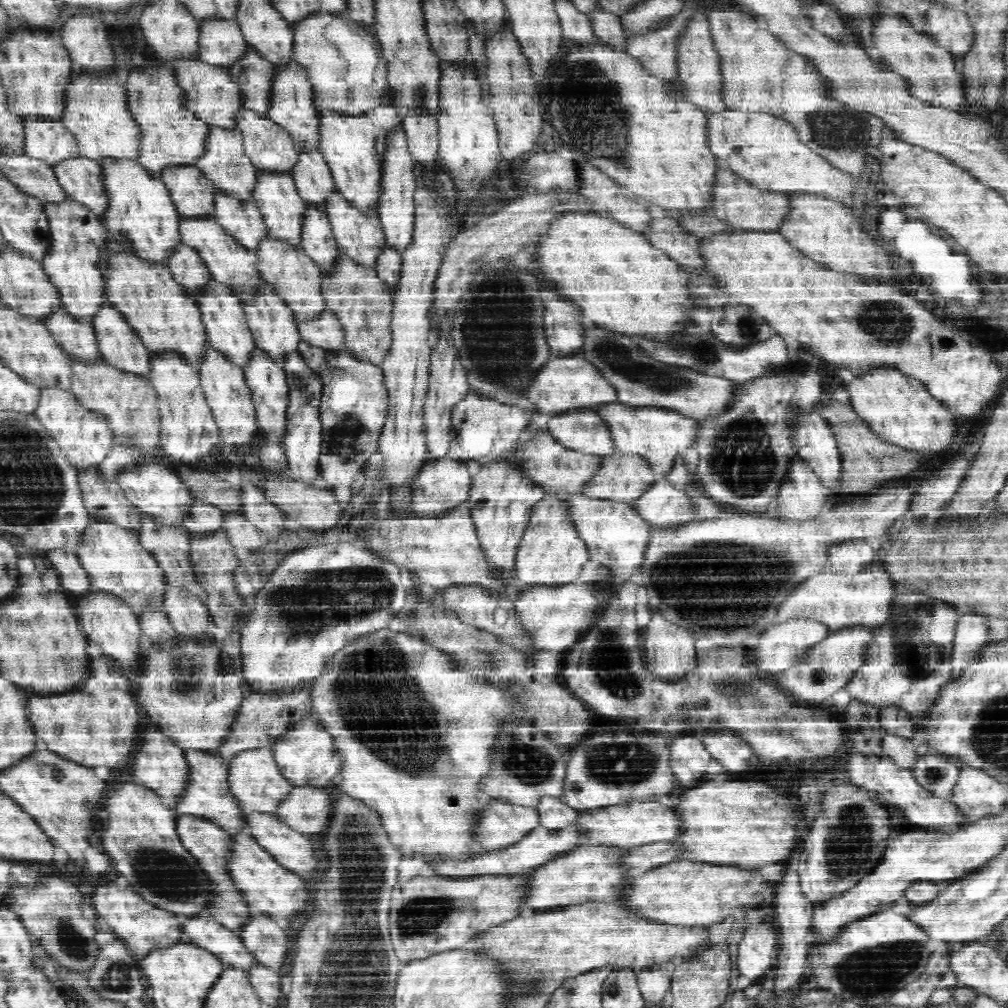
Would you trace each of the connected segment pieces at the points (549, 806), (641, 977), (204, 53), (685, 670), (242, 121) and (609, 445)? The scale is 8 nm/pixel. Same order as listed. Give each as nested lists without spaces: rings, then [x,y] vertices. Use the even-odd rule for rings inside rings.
[[[546,796],[536,808],[541,814],[541,826],[552,830],[574,825],[581,814],[562,797]]]
[[[652,966],[646,969],[635,969],[637,987],[645,1003],[660,1004],[669,991],[671,976],[666,966]]]
[[[205,21],[201,24],[198,60],[228,70],[248,56],[251,44],[244,38],[237,21]]]
[[[658,611],[653,612],[641,643],[647,668],[653,674],[658,674],[660,678],[665,678],[670,682],[684,680],[686,674],[692,673],[696,668],[699,652],[694,647],[694,644],[696,644],[694,634],[690,630],[678,626],[675,622],[666,620]],[[662,674],[676,674],[676,676],[662,676]]]
[[[244,109],[241,114],[238,114],[237,128],[243,136],[245,153],[261,173],[293,174],[294,168],[300,162],[300,153],[296,150],[290,133],[283,126],[268,120],[268,117],[265,115]]]
[[[596,407],[552,414],[547,425],[557,440],[574,450],[608,456],[615,453],[611,425]]]

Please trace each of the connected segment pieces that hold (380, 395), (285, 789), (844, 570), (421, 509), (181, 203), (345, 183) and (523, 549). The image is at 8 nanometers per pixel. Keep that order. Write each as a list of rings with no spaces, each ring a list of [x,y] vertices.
[[[302,341],[298,353],[322,379],[319,414],[323,426],[322,477],[343,503],[354,498],[354,482],[367,468],[372,454],[379,452],[379,437],[386,422],[389,394],[382,370],[356,359],[351,352],[330,352]]]
[[[271,746],[239,752],[231,761],[231,791],[240,800],[247,816],[252,813],[276,814],[289,796],[293,794],[295,783],[282,773]]]
[[[866,540],[844,542],[830,556],[832,556],[832,560],[830,560],[828,568],[832,566],[832,572],[852,576],[874,564],[876,548],[872,544],[868,544]]]
[[[446,457],[438,462],[426,463],[417,480],[420,496],[414,498],[414,511],[418,515],[432,517],[450,512],[458,506],[466,505],[473,484],[474,477],[470,474],[466,462]]]
[[[196,165],[166,169],[161,178],[181,217],[194,221],[213,216],[219,191]]]
[[[387,100],[362,116],[346,116],[328,111],[321,114],[320,152],[330,163],[338,192],[360,213],[377,215],[384,194],[382,182],[385,176],[386,154],[390,150],[390,138],[393,138],[398,130],[403,130],[406,112],[394,107]]]
[[[546,490],[543,497],[531,506],[517,548],[514,569],[526,591],[541,584],[572,582],[579,578],[582,566],[591,559],[588,545],[574,522],[572,508],[569,496],[550,490]]]

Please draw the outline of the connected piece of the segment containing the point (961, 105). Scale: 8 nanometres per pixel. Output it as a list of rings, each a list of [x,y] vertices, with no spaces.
[[[886,16],[874,28],[874,46],[892,70],[908,79],[910,92],[931,106],[950,110],[975,110],[969,100],[968,78],[960,69],[961,58],[943,47],[934,35],[918,32],[910,22]]]

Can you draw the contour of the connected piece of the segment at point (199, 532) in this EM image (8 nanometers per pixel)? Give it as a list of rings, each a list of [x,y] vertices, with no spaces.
[[[196,502],[186,518],[184,528],[190,530],[193,536],[208,536],[224,530],[227,512],[216,505]]]

